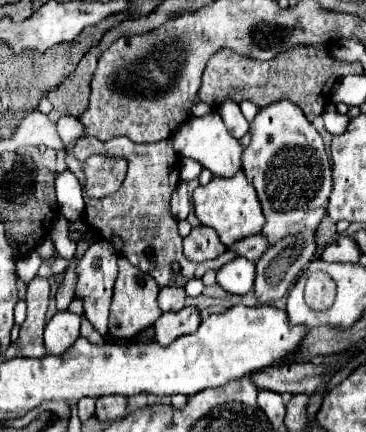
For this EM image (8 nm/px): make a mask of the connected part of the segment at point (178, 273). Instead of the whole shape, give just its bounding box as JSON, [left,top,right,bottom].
[65,138,235,286]

